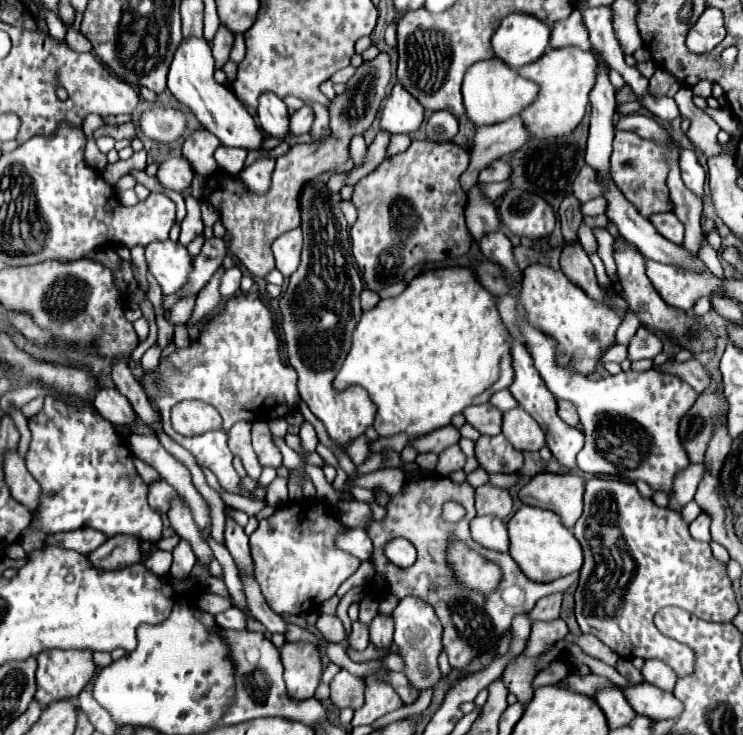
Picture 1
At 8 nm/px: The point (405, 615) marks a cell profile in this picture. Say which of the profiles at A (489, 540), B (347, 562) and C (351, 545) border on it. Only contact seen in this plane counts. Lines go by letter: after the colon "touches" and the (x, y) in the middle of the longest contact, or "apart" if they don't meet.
A: apart
B: apart
C: apart

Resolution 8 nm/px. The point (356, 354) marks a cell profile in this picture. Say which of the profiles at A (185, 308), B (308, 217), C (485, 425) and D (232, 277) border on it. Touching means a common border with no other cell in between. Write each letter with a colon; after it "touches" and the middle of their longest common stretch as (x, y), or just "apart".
A: apart
B: touches (355, 384)
C: touches (475, 404)
D: apart

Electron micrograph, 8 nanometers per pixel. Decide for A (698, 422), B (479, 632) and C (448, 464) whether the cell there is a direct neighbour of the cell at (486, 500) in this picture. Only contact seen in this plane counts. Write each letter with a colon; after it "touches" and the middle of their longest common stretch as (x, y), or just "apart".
A: apart
B: touches (473, 502)
C: apart

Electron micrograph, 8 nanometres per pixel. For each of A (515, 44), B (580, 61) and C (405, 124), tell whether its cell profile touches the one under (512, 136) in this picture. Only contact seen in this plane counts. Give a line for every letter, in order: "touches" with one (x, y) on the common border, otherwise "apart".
A: apart
B: touches (524, 125)
C: apart

